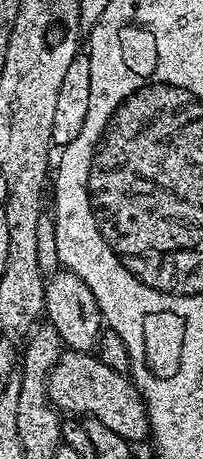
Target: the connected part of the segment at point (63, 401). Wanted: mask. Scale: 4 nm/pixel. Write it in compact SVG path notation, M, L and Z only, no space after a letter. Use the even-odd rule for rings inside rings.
M63 351L58 365L50 372L48 394L51 404L59 413L104 422L104 426L120 434L120 438L137 442L142 439L145 441L150 435L150 419L138 387L127 373L112 370L112 366L104 366L104 362L97 355Z

